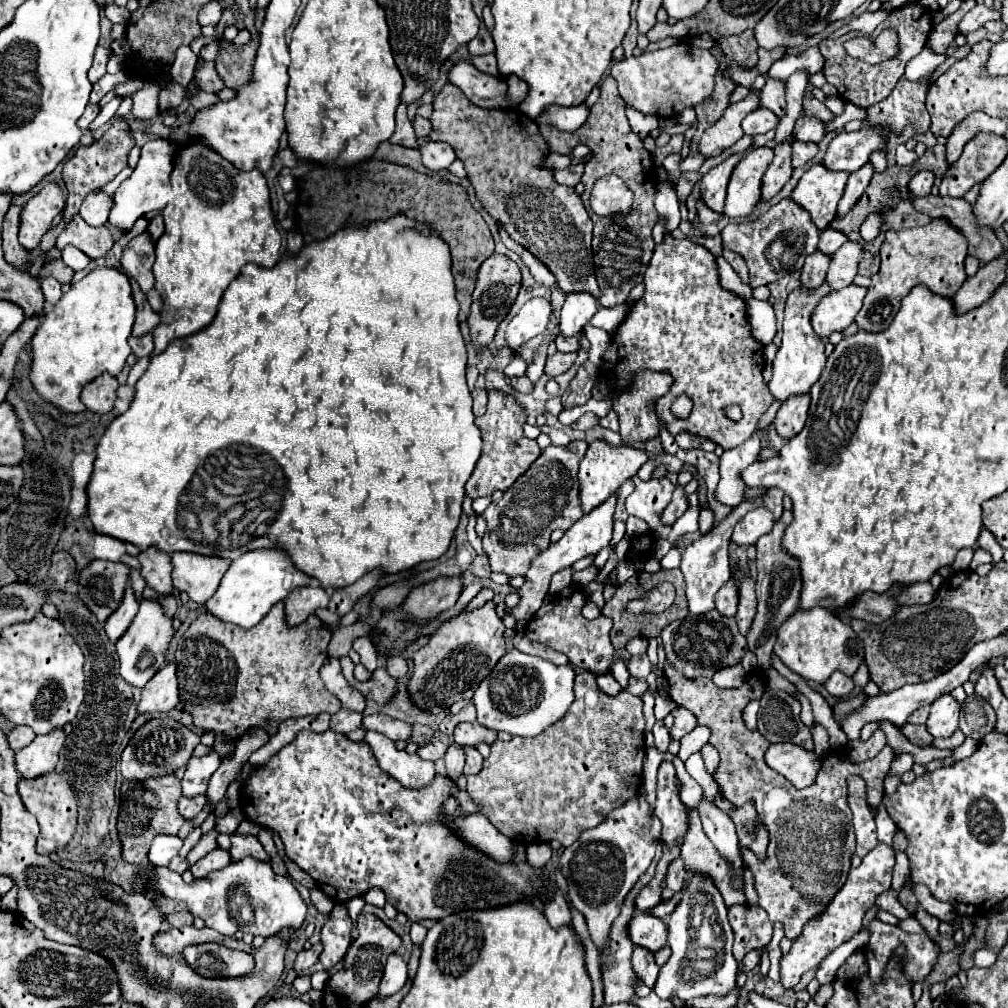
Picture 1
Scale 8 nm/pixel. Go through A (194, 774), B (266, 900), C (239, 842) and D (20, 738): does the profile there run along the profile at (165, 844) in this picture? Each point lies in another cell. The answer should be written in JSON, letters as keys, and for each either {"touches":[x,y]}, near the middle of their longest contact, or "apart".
{"A":"apart","B":{"touches":[159,866]},"C":"apart","D":"apart"}

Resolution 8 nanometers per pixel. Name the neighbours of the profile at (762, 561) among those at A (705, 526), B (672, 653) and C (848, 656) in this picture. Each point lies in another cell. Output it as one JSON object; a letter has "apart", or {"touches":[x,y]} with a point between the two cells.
{"A":"apart","B":{"touches":[746,642]},"C":{"touches":[779,628]}}

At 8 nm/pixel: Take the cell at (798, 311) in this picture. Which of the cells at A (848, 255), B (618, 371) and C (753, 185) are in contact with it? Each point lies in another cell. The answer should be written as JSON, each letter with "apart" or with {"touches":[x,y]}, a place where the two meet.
{"A":{"touches":[828,284]},"B":{"touches":[769,391]},"C":"apart"}

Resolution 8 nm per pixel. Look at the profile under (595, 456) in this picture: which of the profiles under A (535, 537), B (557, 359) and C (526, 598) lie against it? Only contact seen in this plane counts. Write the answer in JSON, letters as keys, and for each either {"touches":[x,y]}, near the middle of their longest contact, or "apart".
{"A":{"touches":[577,481]},"B":"apart","C":{"touches":[599,504]}}

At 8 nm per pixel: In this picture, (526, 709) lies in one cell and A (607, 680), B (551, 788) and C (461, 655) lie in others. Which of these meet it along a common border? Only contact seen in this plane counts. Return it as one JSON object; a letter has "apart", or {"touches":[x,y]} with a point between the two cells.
{"A":"apart","B":{"touches":[558,719]},"C":{"touches":[487,674]}}

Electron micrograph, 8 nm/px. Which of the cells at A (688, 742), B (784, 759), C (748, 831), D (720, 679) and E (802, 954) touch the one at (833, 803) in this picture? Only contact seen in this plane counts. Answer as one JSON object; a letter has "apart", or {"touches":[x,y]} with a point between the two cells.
{"A":{"touches":[705,727]},"B":{"touches":[785,777]},"C":{"touches":[758,818]},"D":{"touches":[730,687]},"E":{"touches":[825,908]}}

